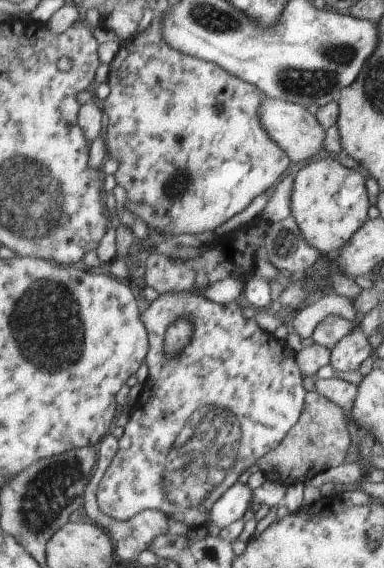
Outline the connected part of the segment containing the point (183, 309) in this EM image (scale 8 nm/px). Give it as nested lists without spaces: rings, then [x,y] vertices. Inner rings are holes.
[[[186,291],[168,292],[148,304],[142,320],[150,339],[144,362],[148,376],[129,410],[117,454],[98,480],[96,506],[104,516],[117,521],[126,521],[147,509],[160,510],[188,529],[204,527],[211,507],[223,493],[235,485],[242,473],[253,469],[258,458],[279,446],[299,421],[302,402],[306,401],[302,376],[294,362],[294,352],[282,341],[258,330],[256,322],[244,318],[234,301],[222,305]],[[180,318],[186,318],[195,327],[195,333],[180,354],[168,358],[164,334]]]

